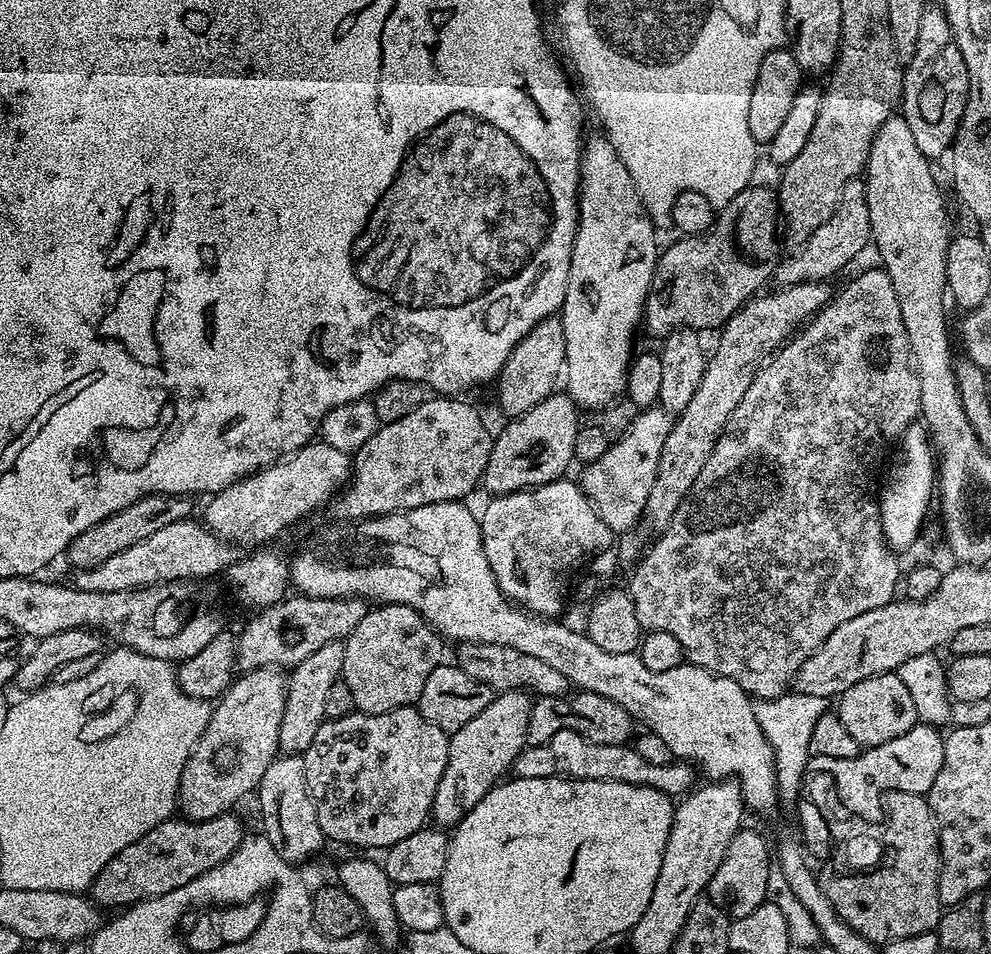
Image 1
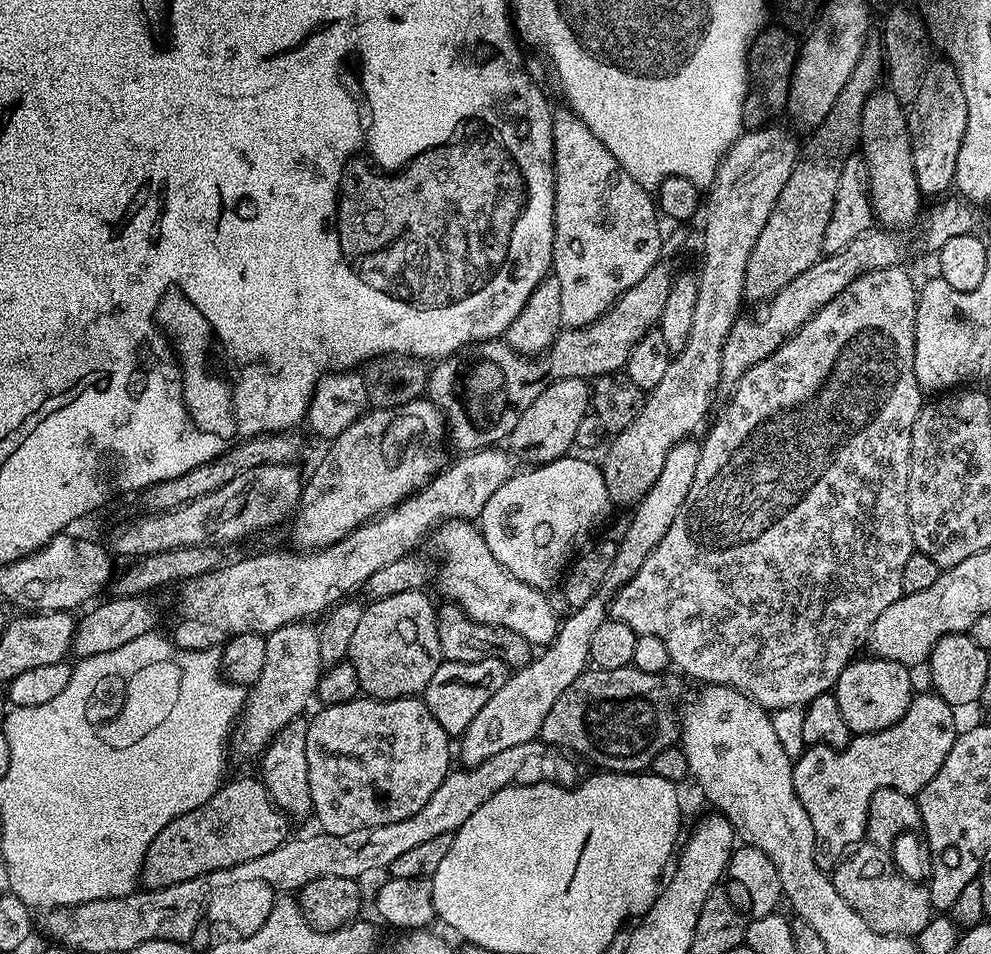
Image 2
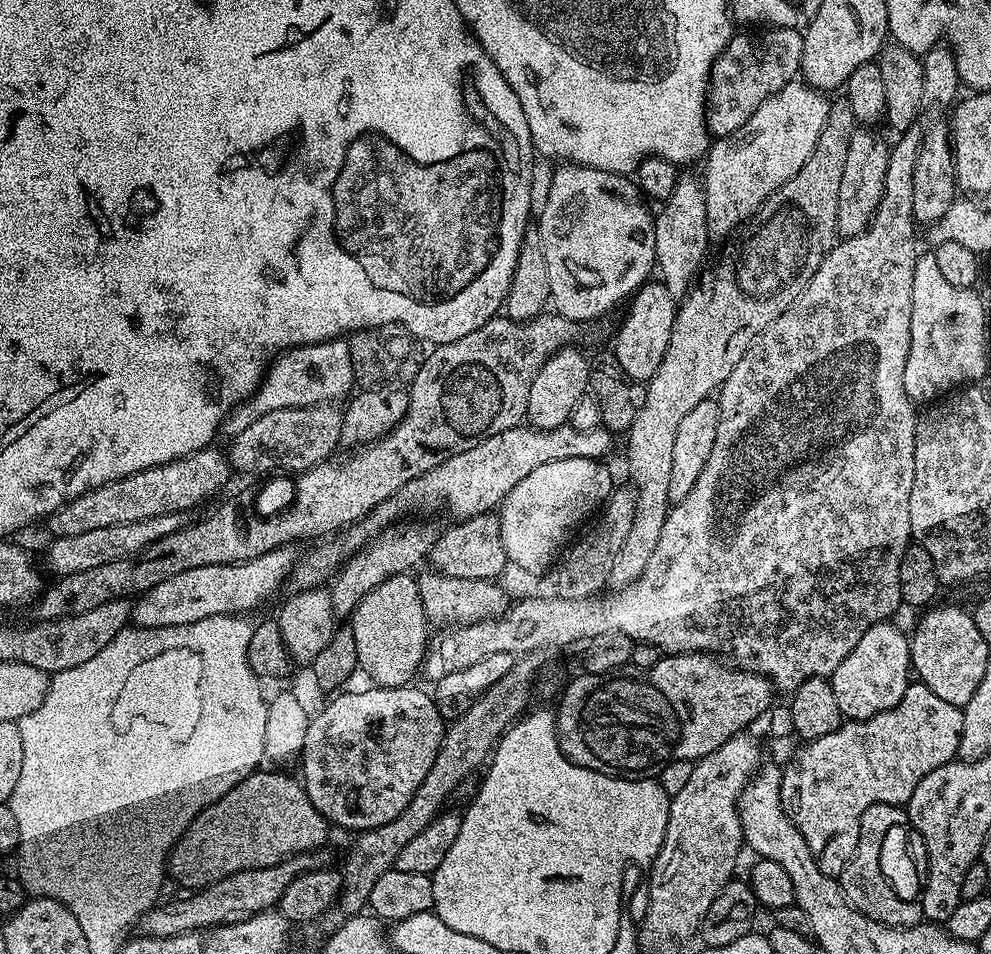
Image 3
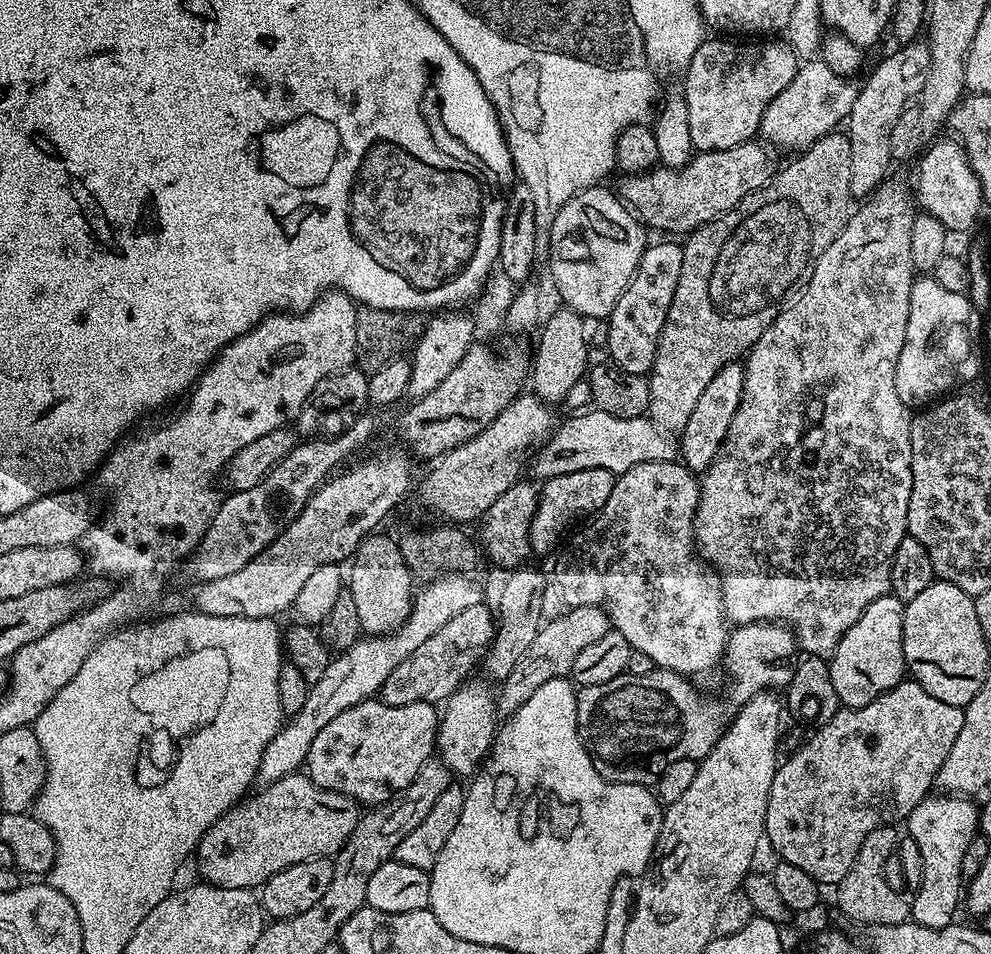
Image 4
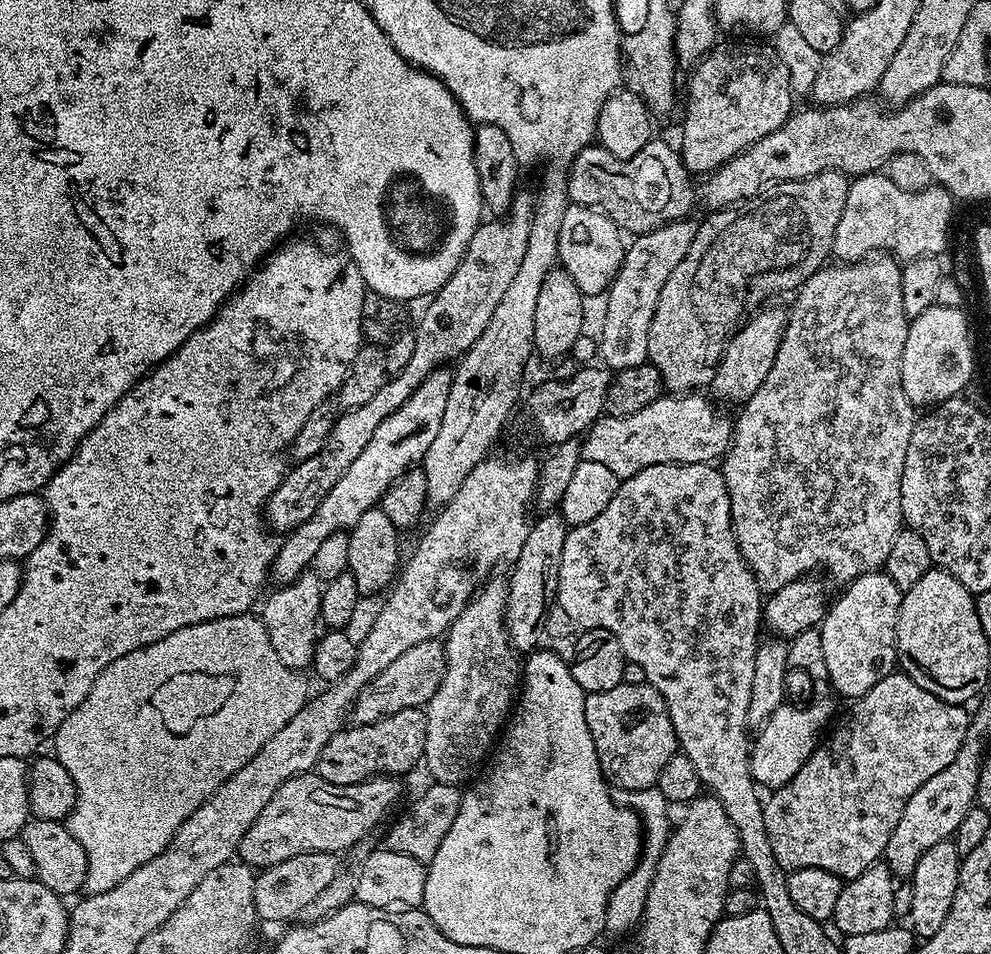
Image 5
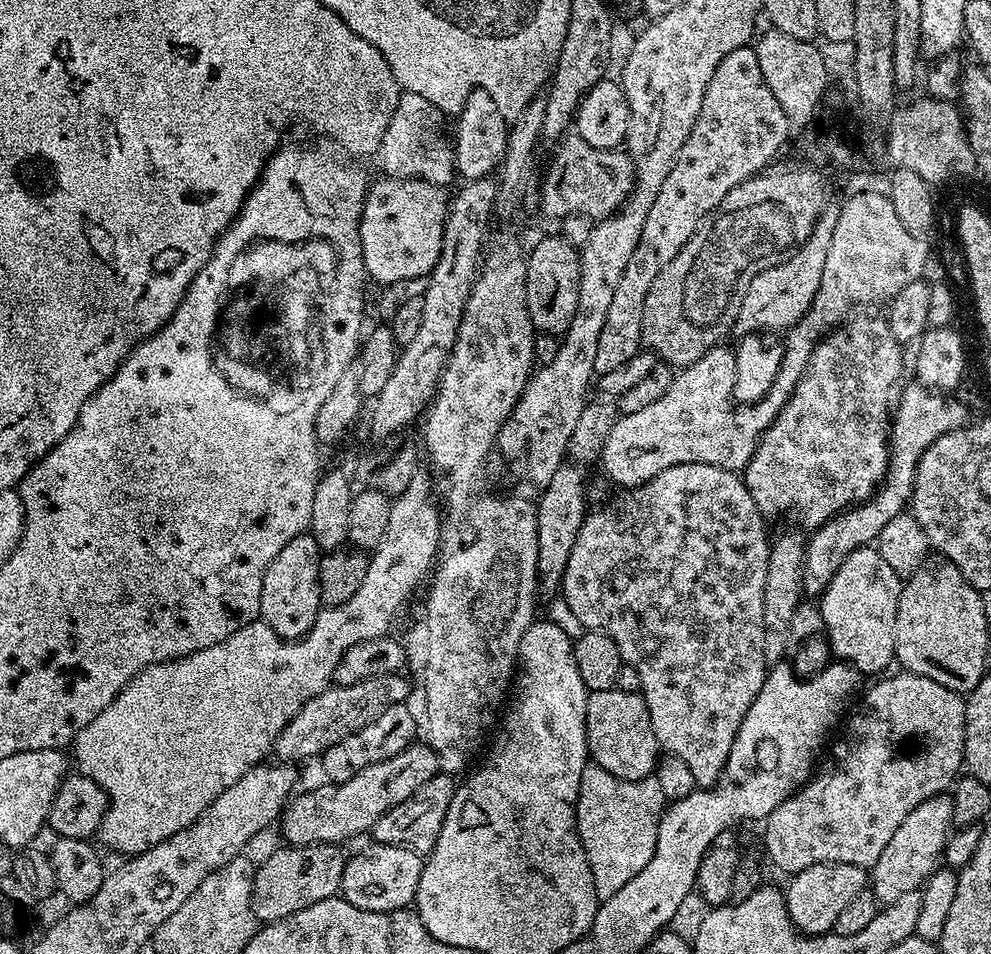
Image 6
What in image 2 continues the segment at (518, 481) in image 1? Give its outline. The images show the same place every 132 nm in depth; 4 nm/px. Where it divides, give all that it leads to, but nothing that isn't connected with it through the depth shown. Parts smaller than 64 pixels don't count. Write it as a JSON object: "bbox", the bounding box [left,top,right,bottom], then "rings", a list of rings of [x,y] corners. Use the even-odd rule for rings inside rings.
{"bbox":[506,378,590,465],"rings":[[[566,378],[546,386],[530,407],[526,414],[518,418],[518,426],[508,435],[506,444],[511,455],[517,461],[525,460],[525,465],[549,464],[569,455],[575,442],[578,426],[585,415],[590,412],[590,384],[587,380]]]}

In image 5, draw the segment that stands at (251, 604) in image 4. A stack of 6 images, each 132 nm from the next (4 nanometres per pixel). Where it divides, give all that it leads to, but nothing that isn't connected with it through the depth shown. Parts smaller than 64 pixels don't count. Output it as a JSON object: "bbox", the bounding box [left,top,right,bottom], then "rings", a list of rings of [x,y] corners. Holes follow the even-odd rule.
{"bbox":[270,367,453,585],"rings":[[[447,367],[433,370],[424,379],[422,386],[418,386],[418,390],[414,390],[414,394],[410,394],[410,398],[406,398],[406,402],[402,402],[402,406],[398,406],[398,410],[394,410],[394,414],[390,414],[390,418],[378,426],[370,442],[363,447],[362,454],[354,458],[350,468],[322,498],[313,516],[283,537],[270,571],[271,579],[276,579],[277,585],[288,584],[309,571],[318,546],[322,546],[330,534],[352,529],[358,518],[366,514],[366,510],[379,505],[386,490],[390,490],[390,486],[403,472],[417,467],[423,461],[426,450],[430,450],[430,442],[434,442],[434,437],[442,427],[442,414],[446,410],[452,378],[453,373]]]}

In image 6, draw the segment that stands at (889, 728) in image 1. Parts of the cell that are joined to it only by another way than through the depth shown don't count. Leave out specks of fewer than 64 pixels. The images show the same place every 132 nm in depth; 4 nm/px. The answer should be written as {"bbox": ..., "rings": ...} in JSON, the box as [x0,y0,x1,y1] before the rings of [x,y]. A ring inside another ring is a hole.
{"bbox":[818,547,902,673],"rings":[[[875,547],[859,548],[838,566],[838,574],[826,586],[824,595],[819,597],[818,607],[824,625],[828,631],[828,642],[833,657],[837,661],[851,666],[857,673],[880,672],[883,673],[888,663],[893,663],[896,654],[896,619],[898,618],[898,602],[902,578],[890,570],[890,565],[882,559],[882,554]]]}

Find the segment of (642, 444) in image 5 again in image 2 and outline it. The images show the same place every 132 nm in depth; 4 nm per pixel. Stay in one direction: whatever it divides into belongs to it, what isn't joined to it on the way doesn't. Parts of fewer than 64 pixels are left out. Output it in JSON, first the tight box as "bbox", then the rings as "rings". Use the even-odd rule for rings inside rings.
{"bbox":[170,446,514,650],"rings":[[[500,446],[478,448],[461,457],[453,464],[451,461],[415,496],[406,497],[401,504],[325,548],[260,552],[183,581],[178,588],[176,625],[170,638],[179,648],[202,650],[223,646],[238,634],[265,637],[282,626],[312,618],[308,616],[319,617],[338,598],[355,593],[352,591],[363,586],[374,570],[382,570],[382,566],[415,553],[419,549],[416,547],[448,520],[475,521],[498,486],[514,474],[514,460]]]}

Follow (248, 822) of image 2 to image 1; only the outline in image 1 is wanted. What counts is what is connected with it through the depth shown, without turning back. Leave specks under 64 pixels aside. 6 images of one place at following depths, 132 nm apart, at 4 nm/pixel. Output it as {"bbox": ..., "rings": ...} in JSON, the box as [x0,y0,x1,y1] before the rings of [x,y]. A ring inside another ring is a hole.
{"bbox":[90,814,245,910],"rings":[[[225,814],[209,820],[164,820],[154,826],[154,830],[142,834],[138,842],[130,842],[126,850],[102,866],[102,872],[92,883],[90,899],[101,909],[123,910],[129,904],[170,894],[170,890],[178,890],[230,858],[230,854],[234,854],[237,846],[244,841],[245,835],[244,824],[236,814]]]}

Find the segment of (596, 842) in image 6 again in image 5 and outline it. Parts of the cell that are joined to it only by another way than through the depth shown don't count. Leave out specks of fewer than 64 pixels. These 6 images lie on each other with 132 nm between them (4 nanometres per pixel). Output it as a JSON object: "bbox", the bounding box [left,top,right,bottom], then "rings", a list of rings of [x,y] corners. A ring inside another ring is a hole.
{"bbox":[604,787,673,932],"rings":[[[656,787],[643,788],[637,792],[629,792],[626,796],[627,807],[631,808],[640,817],[642,825],[642,851],[640,861],[634,866],[634,870],[626,878],[622,878],[608,898],[606,906],[606,918],[604,919],[604,932],[628,932],[639,925],[641,916],[644,915],[644,903],[648,897],[650,882],[654,876],[654,870],[658,866],[658,858],[662,858],[662,850],[666,846],[668,836],[672,833],[673,821],[668,821],[670,805],[666,798]]]}

